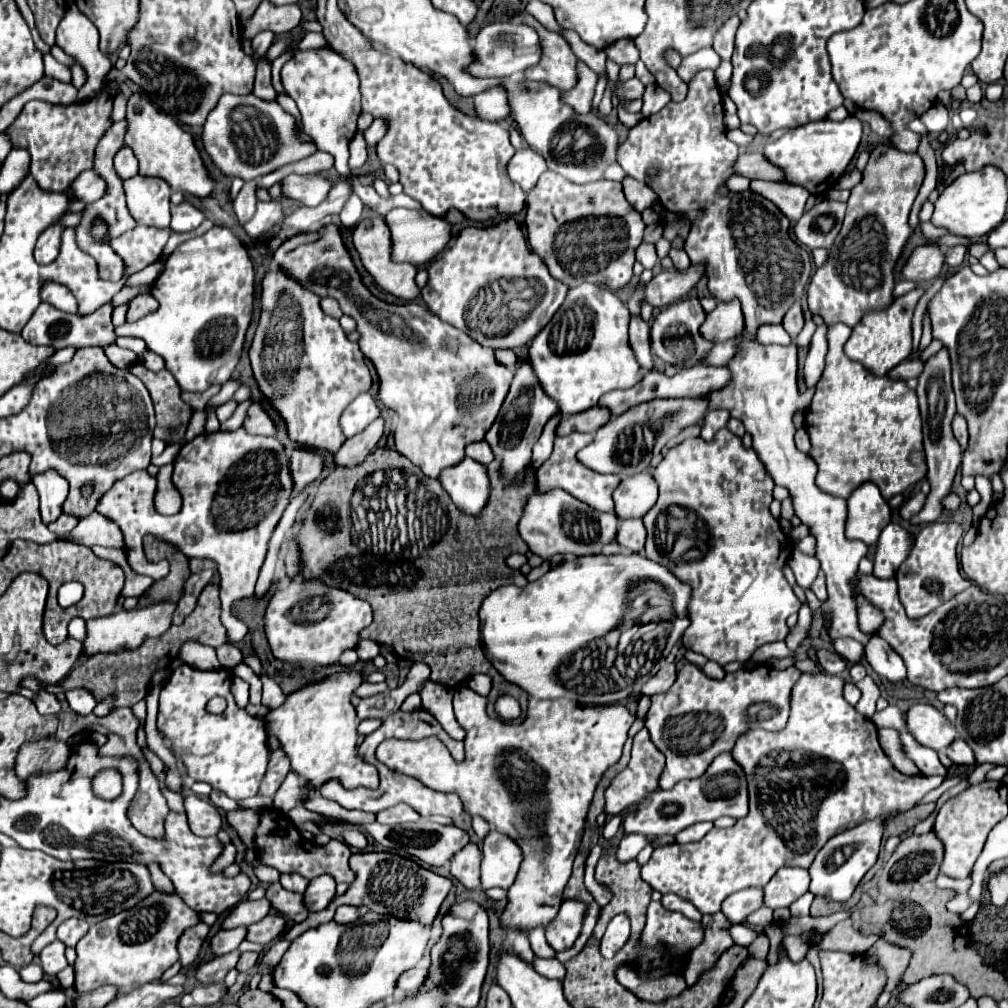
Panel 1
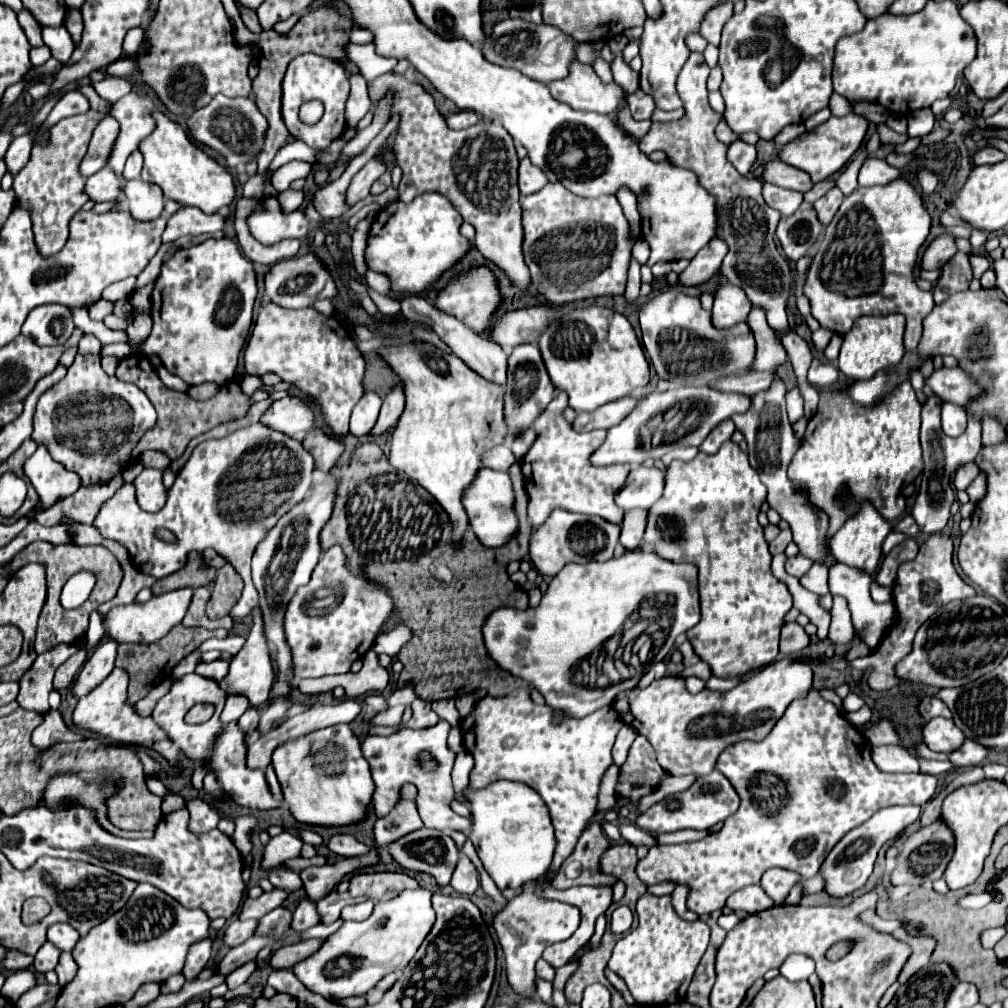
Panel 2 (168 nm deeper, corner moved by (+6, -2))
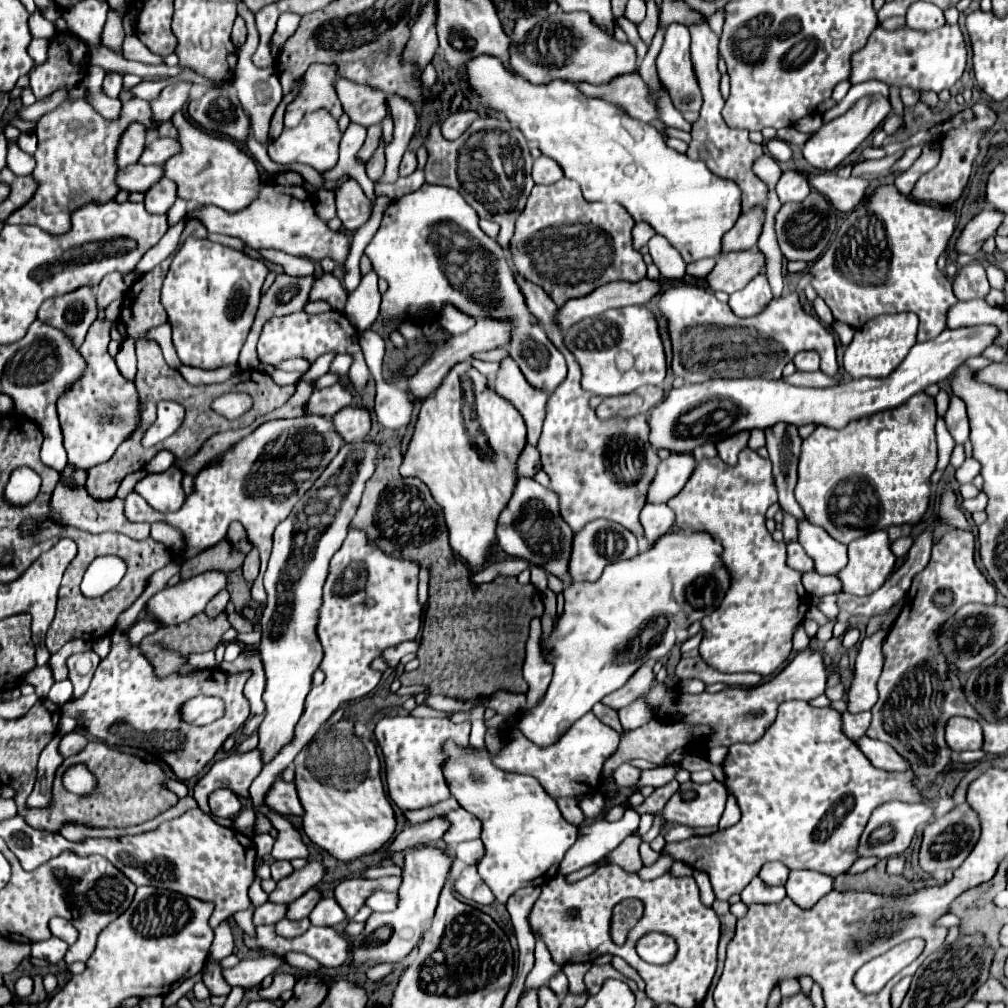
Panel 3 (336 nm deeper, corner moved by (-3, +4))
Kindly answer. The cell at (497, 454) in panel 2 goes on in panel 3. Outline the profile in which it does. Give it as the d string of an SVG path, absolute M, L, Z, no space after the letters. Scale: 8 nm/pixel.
M526 445L526 449L522 451L522 457L518 461L518 471L522 477L534 477L540 469L542 469L542 463L538 463L540 455L538 455L538 449L532 447L532 445Z

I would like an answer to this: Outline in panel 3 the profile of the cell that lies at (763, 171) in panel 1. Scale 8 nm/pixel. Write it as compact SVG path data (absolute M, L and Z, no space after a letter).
M818 173L810 177L810 185L816 191L824 193L838 211L852 213L858 205L866 201L870 183L862 177L842 179L836 173Z

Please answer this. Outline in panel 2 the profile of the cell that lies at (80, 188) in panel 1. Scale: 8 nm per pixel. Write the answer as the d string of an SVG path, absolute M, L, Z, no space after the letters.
M109 167L91 175L85 183L85 193L91 201L113 201L123 191L123 179L117 179Z

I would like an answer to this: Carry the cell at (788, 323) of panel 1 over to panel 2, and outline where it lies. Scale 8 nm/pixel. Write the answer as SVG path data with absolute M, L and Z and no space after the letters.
M787 331L781 339L785 351L787 351L787 357L789 361L793 363L793 369L795 369L795 375L799 379L799 385L805 385L807 383L807 369L811 365L811 349L809 345L795 333L795 331Z

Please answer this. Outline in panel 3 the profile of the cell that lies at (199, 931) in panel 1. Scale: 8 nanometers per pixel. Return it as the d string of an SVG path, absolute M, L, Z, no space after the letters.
M208 959L206 961L206 973L204 973L202 981L208 987L208 991L210 991L212 997L218 997L218 995L224 995L226 997L232 991L232 987L222 977L222 967L214 959Z

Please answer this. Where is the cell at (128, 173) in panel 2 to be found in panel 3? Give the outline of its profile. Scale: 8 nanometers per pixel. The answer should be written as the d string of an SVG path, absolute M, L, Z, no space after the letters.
M152 139L142 153L142 165L164 165L170 157L180 153L178 139Z

